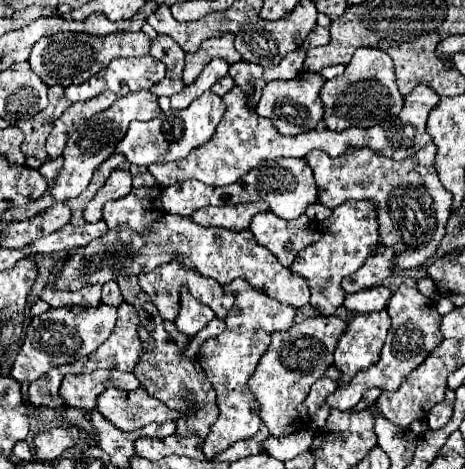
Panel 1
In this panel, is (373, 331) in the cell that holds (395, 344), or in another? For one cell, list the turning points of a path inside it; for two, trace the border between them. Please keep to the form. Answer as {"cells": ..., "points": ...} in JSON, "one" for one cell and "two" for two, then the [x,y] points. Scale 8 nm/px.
{"cells":"two","points":[[338,387],[351,383],[352,379],[360,371],[371,367],[380,360],[388,331],[391,329],[391,317],[386,309]]}

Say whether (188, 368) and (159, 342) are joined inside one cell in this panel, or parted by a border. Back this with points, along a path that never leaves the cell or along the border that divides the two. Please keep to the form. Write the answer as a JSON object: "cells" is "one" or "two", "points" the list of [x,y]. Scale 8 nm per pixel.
{"cells":"one","points":[[172,356]]}

